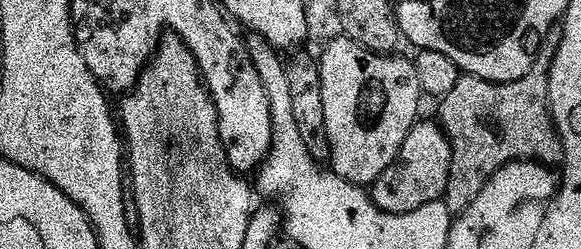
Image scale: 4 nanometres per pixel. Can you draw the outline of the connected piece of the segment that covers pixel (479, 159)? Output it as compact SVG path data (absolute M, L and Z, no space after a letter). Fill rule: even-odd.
M465 75L455 87L455 91L440 98L439 124L449 134L449 141L453 144L453 174L449 177L449 189L443 198L450 209L466 210L486 183L505 165L513 162L538 162L553 167L558 164L562 156L561 138L553 127L546 94L533 93L531 82L529 79L517 81L517 89L507 89L504 85L493 85L490 81Z

